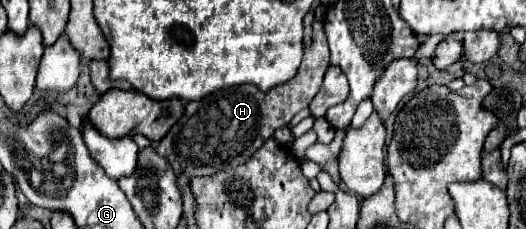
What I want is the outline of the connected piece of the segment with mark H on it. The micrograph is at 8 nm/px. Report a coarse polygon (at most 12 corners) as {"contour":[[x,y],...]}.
{"contour":[[321,21],[285,85],[189,101],[157,153],[175,175],[243,165],[313,101],[329,67]]}

